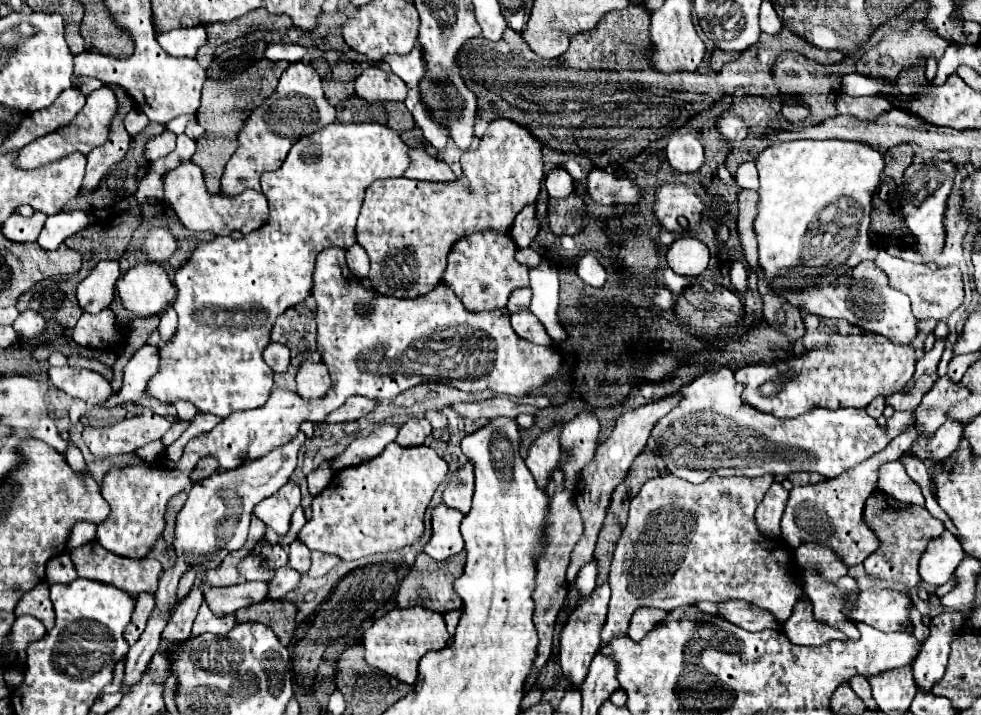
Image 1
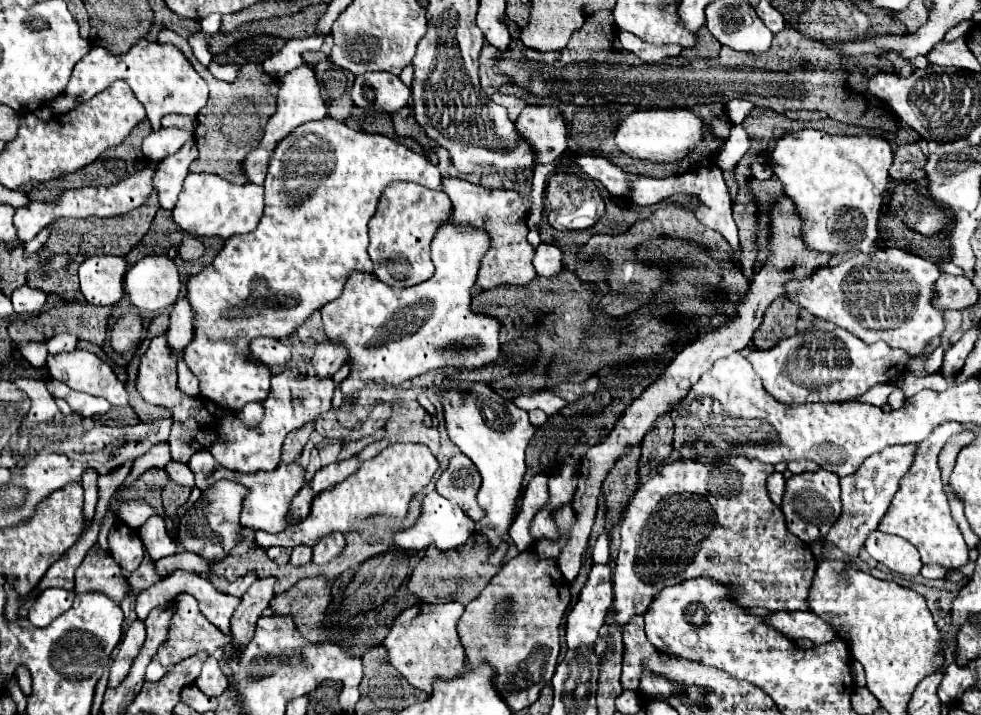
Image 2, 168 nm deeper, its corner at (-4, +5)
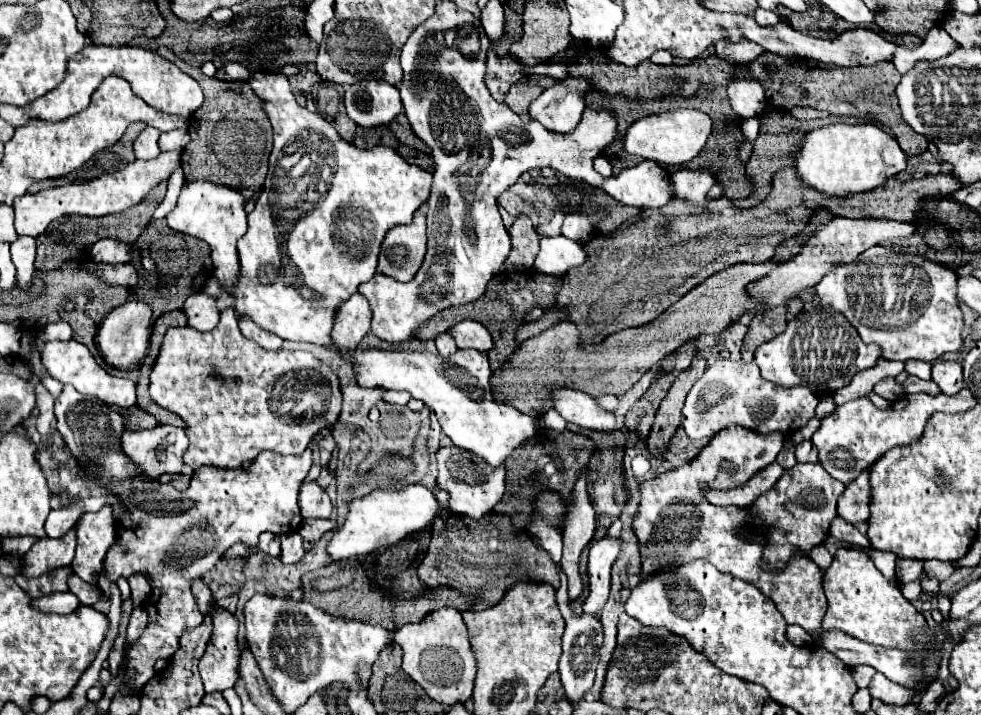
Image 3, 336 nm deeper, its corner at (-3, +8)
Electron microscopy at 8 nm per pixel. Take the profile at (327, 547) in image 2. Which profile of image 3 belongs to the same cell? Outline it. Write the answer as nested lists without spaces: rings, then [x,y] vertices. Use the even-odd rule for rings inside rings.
[[[333,519],[303,521],[303,525],[299,525],[299,535],[303,537],[303,547],[309,551],[327,531],[331,531],[335,527],[337,527],[337,523]]]

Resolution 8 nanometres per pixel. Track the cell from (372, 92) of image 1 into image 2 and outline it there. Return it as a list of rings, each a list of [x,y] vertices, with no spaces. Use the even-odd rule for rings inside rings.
[[[366,72],[356,76],[352,88],[352,100],[356,106],[388,114],[406,106],[410,94],[410,86],[390,72]]]

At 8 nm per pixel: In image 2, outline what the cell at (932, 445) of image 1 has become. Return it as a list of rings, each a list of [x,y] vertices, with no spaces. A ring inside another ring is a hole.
[[[904,444],[904,446],[884,448],[876,456],[870,456],[868,460],[864,460],[864,464],[854,474],[848,474],[848,476],[840,478],[842,506],[844,508],[842,508],[842,514],[836,520],[836,524],[822,538],[822,542],[832,542],[850,560],[858,558],[858,552],[864,546],[864,540],[866,540],[868,532],[872,532],[872,530],[878,528],[882,516],[886,514],[886,510],[888,510],[890,502],[892,502],[892,496],[898,490],[898,484],[900,484],[902,476],[910,470],[912,460],[916,456],[916,450],[918,450],[916,444]]]

